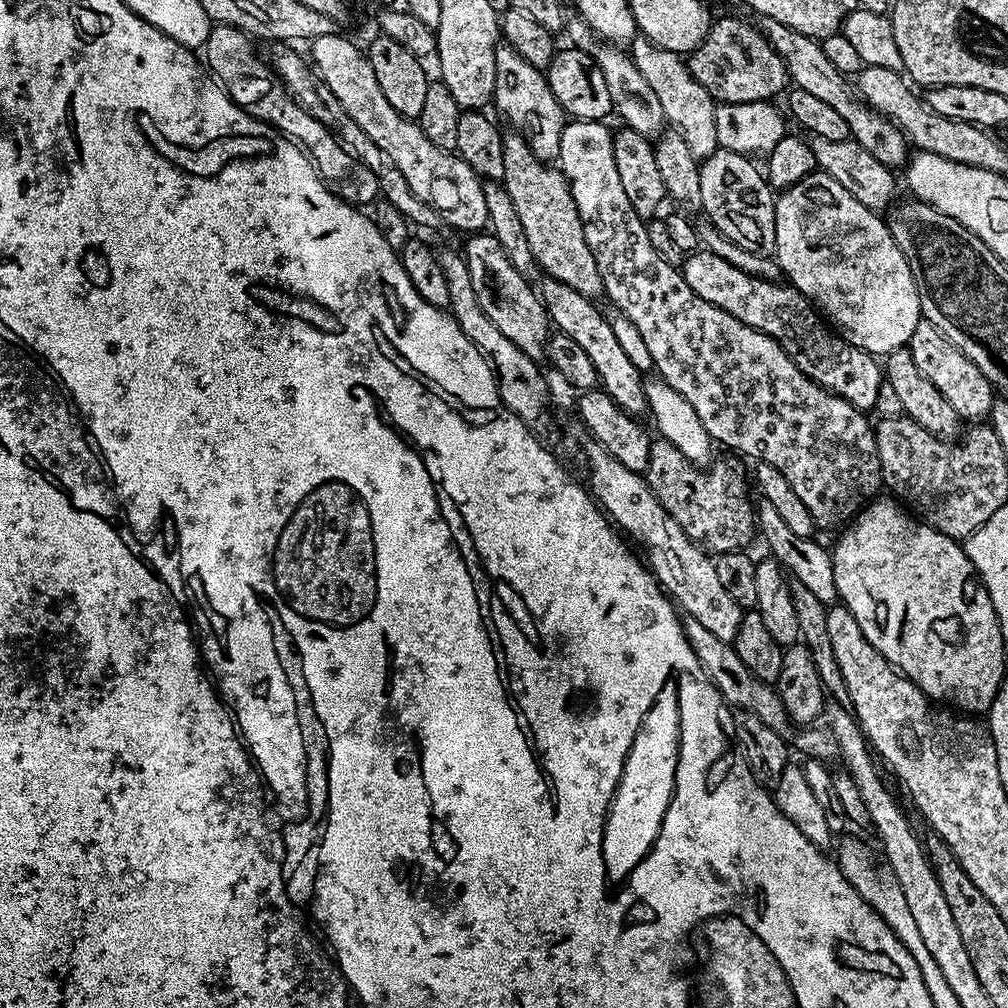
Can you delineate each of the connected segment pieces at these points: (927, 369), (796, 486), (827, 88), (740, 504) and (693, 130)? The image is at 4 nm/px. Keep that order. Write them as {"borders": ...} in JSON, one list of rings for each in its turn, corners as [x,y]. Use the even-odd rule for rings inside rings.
{"borders":[[[[921,318],[918,326],[914,326],[914,334],[908,339],[906,347],[917,363],[918,370],[922,370],[922,374],[930,378],[934,386],[938,386],[946,402],[950,402],[950,406],[954,406],[954,410],[965,421],[980,422],[991,413],[994,399],[992,384],[984,377],[982,370],[978,370],[978,366],[974,366],[974,362],[970,362],[970,358],[962,354],[962,350],[958,350],[958,346],[951,344],[940,333],[938,326]]],[[[572,120],[565,123],[558,157],[558,167],[568,180],[570,194],[574,194],[574,206],[578,206],[578,214],[582,218],[582,230],[586,230],[586,242],[590,246],[590,254],[594,254],[594,262],[598,262],[598,274],[604,283],[604,296],[607,299],[612,299],[611,307],[615,311],[630,318],[630,322],[634,322],[638,334],[642,334],[642,339],[646,341],[646,347],[650,349],[652,366],[658,373],[659,379],[672,386],[686,402],[690,402],[691,406],[694,406],[694,411],[701,418],[702,425],[705,426],[705,430],[709,432],[717,445],[725,444],[726,447],[733,448],[734,451],[741,452],[744,456],[753,456],[753,461],[763,462],[782,470],[782,478],[786,478],[786,482],[790,482],[790,487],[794,489],[794,494],[798,494],[798,498],[802,498],[806,510],[810,510],[810,514],[814,518],[817,529],[836,527],[839,529],[841,526],[847,525],[856,513],[879,493],[876,491],[881,491],[882,488],[880,459],[878,458],[873,421],[868,421],[864,417],[867,415],[852,405],[849,400],[844,400],[841,396],[833,396],[821,384],[815,384],[810,377],[802,374],[802,370],[798,370],[798,366],[786,354],[786,350],[782,350],[782,346],[773,336],[767,336],[765,332],[759,332],[746,326],[746,322],[738,322],[738,318],[734,318],[734,314],[698,298],[698,294],[694,294],[694,290],[690,290],[690,286],[686,286],[683,271],[670,266],[670,262],[666,262],[666,258],[662,258],[662,254],[658,254],[658,250],[654,250],[648,237],[645,221],[641,220],[640,215],[634,210],[630,198],[626,198],[626,190],[622,190],[622,181],[618,178],[618,166],[614,166],[614,146],[612,145],[614,132],[613,129],[608,129],[608,126],[607,123],[599,120]]],[[[760,16],[758,27],[767,40],[772,43],[777,54],[784,59],[789,81],[795,87],[816,95],[821,102],[834,106],[834,110],[838,110],[838,114],[842,114],[842,118],[846,118],[846,126],[851,139],[857,140],[863,148],[870,150],[870,154],[874,154],[874,158],[878,158],[878,162],[882,162],[888,168],[899,170],[907,165],[910,159],[908,137],[895,124],[873,112],[864,103],[863,99],[854,91],[853,85],[852,88],[848,85],[851,83],[846,79],[844,73],[836,69],[834,62],[830,62],[830,58],[826,58],[821,41],[814,40],[806,34],[798,34],[798,30],[790,30],[790,26],[769,16]]],[[[652,440],[646,479],[652,492],[662,502],[666,514],[701,548],[712,554],[747,549],[752,535],[757,535],[757,509],[744,493],[744,480],[732,468],[718,462],[704,471],[683,456],[671,442]],[[712,470],[712,472],[710,472]]],[[[637,35],[630,45],[630,55],[634,66],[638,66],[642,78],[654,90],[658,102],[662,102],[665,121],[690,146],[690,154],[698,162],[703,162],[718,151],[716,142],[716,109],[717,101],[712,95],[692,76],[692,71],[687,66],[685,57],[679,52],[671,52],[662,46],[651,44],[645,36]]]]}

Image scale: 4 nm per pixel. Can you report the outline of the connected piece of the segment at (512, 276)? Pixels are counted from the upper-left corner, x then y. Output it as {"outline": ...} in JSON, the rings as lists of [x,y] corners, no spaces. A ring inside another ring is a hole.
{"outline":[[[472,234],[467,237],[468,245],[462,248],[466,266],[470,270],[470,283],[474,286],[474,295],[478,297],[478,306],[522,350],[530,359],[540,362],[545,359],[546,345],[550,335],[550,321],[544,302],[537,289],[514,268],[506,250],[492,234]]]}

